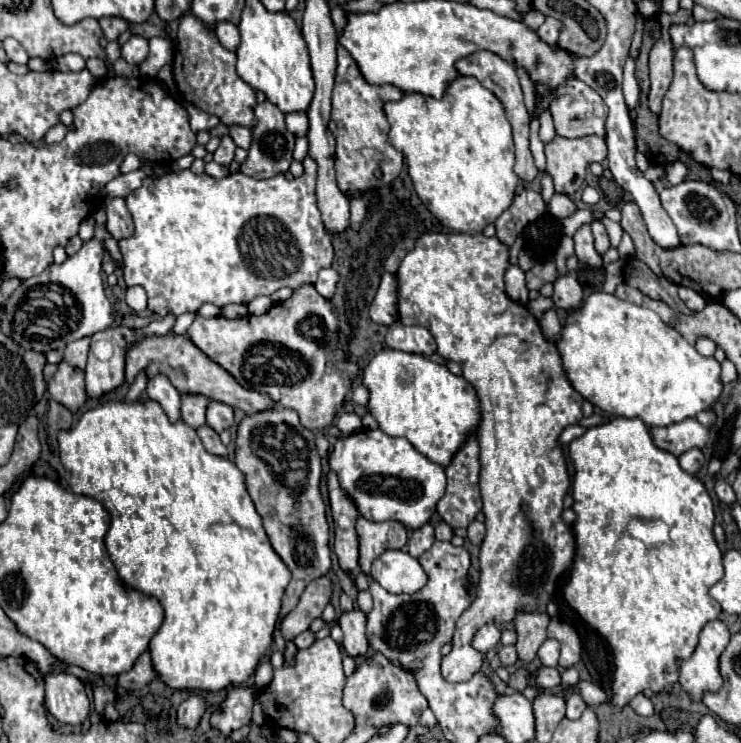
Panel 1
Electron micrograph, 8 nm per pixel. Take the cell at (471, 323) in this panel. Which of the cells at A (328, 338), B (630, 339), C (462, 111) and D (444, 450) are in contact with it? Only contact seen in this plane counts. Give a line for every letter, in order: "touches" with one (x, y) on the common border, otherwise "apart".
A: apart
B: touches (566, 374)
C: touches (467, 233)
D: touches (477, 399)

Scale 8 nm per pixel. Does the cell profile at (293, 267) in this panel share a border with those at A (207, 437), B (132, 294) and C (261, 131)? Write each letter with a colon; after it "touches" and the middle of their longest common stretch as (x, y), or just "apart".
A: apart
B: touches (145, 292)
C: touches (260, 178)

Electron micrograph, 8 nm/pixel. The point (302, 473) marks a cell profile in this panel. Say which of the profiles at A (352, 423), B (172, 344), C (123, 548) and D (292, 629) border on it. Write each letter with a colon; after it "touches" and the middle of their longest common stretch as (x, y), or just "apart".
A: apart
B: touches (263, 410)
C: touches (266, 533)
D: touches (303, 592)

